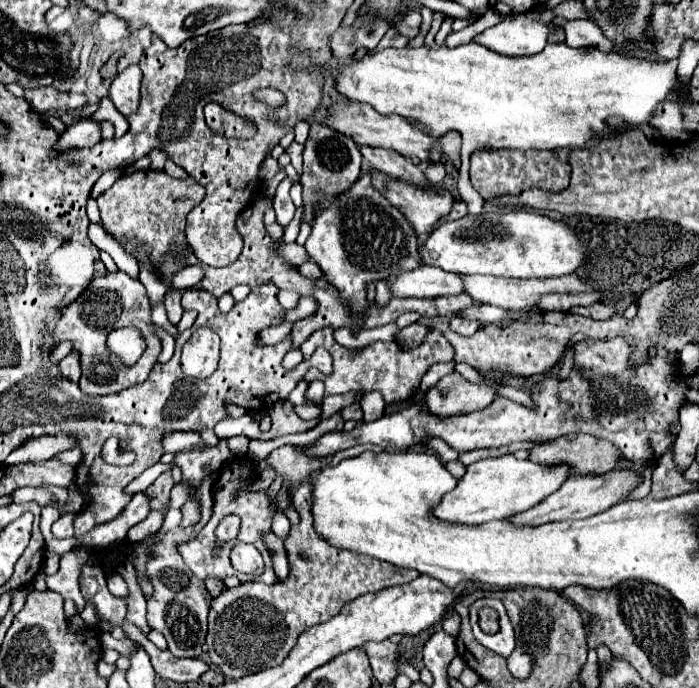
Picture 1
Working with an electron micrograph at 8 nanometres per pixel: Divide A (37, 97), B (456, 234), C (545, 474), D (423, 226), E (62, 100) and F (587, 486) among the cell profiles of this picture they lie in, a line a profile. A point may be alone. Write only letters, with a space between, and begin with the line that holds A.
A E
B
C
D
F

